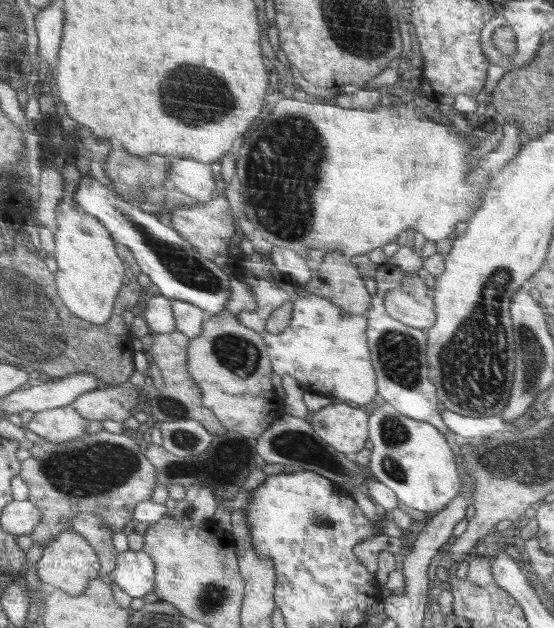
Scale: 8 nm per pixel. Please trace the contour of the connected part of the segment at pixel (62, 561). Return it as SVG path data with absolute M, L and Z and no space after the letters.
M68 531L61 534L43 550L43 553L42 559L38 562L38 576L41 577L46 586L51 586L54 589L63 589L73 596L79 596L87 590L92 580L100 579L102 575L103 562L102 558L99 557L97 549L94 548L85 536L77 531Z

